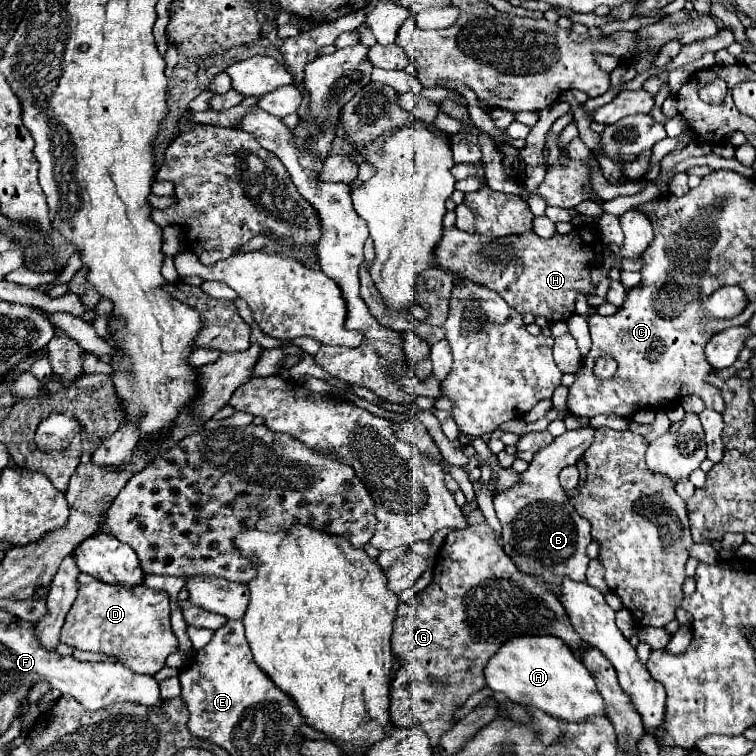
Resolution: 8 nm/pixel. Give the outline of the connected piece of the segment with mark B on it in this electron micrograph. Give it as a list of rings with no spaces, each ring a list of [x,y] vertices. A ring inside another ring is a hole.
[[[593,428],[567,430],[547,448],[535,454],[529,468],[521,474],[523,482],[519,482],[519,486],[511,486],[511,490],[503,490],[503,494],[493,496],[495,512],[503,526],[501,538],[505,552],[515,562],[515,566],[519,566],[519,570],[543,578],[545,586],[557,598],[561,596],[563,578],[577,582],[587,580],[587,546],[591,544],[591,524],[569,504],[569,498],[557,476],[565,466],[577,462],[577,458],[583,456],[593,440],[593,432]]]

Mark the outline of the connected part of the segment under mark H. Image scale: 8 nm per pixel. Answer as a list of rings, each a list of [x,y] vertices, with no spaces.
[[[581,224],[575,226],[573,232],[565,236],[555,234],[553,238],[539,238],[535,232],[489,238],[451,228],[443,230],[443,238],[435,254],[441,268],[499,292],[519,314],[533,314],[543,316],[549,322],[559,322],[573,316],[573,304],[579,294],[595,294],[591,270],[603,258],[603,242],[595,224]]]

